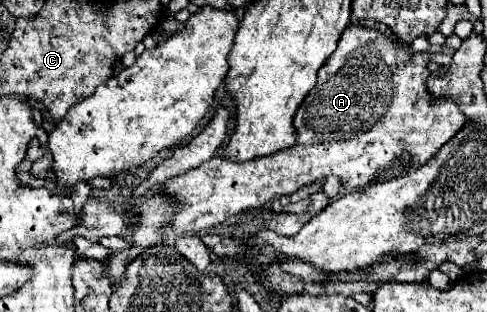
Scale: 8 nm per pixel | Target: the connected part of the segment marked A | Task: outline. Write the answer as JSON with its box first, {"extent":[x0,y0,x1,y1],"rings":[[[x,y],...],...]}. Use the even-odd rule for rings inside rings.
{"extent":[162,25,470,235],"rings":[[[350,25],[342,33],[336,51],[318,71],[316,87],[306,95],[296,111],[296,145],[268,157],[254,157],[252,161],[244,163],[232,161],[226,155],[214,155],[204,165],[170,179],[168,185],[162,185],[166,193],[182,203],[182,209],[172,219],[176,235],[196,235],[198,231],[220,225],[230,215],[236,215],[244,209],[260,207],[274,197],[290,195],[302,185],[324,179],[328,175],[340,177],[346,189],[354,189],[372,181],[378,173],[398,169],[396,161],[404,151],[412,153],[412,161],[416,165],[426,163],[428,157],[432,157],[446,141],[452,139],[454,133],[458,133],[470,121],[468,117],[464,117],[464,113],[460,113],[460,105],[456,105],[456,101],[448,101],[448,97],[430,97],[430,91],[426,87],[426,81],[432,75],[428,69],[430,57],[432,53],[414,53],[410,51],[410,45],[404,45],[404,41],[392,41],[392,37],[376,33],[376,29]]]}

